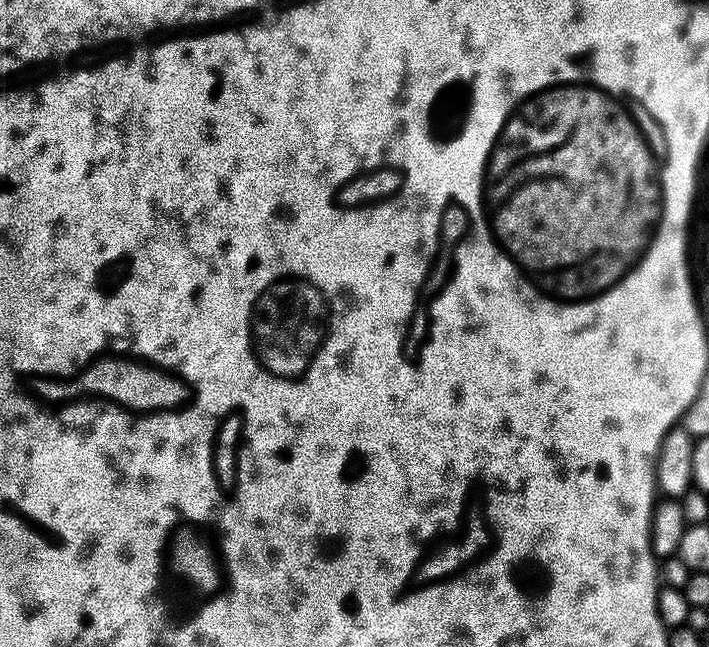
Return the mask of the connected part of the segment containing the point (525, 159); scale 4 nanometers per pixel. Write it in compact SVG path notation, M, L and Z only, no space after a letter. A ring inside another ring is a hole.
M574 78L573 80L548 80L548 84L540 84L540 88L532 88L532 92L524 92L524 96L516 96L514 102L514 113L520 116L520 129L512 136L512 148L501 147L500 152L500 176L496 176L496 159L499 156L497 146L490 146L482 165L482 202L486 209L488 225L490 226L490 239L492 244L496 244L496 252L500 256L508 256L512 260L512 268L520 272L520 256L596 256L596 264L592 264L592 292L596 292L596 300L604 300L608 292L616 292L632 272L640 272L640 264L648 260L648 252L656 248L656 236L660 236L660 228L664 228L664 212L668 212L668 184L664 184L664 176L668 176L668 160L672 160L672 148L668 148L668 128L660 124L660 116L640 100L640 96L632 96L632 92L623 92L619 97L621 101L627 102L636 111L636 116L645 124L644 141L640 148L644 152L632 153L632 120L628 116L592 116L592 92L594 85L591 78ZM540 108L544 116L552 116L552 152L540 152L544 148L544 140L540 137L540 132L536 129L535 112ZM572 135L578 139L585 140L588 144L580 144L575 148L571 144Z

